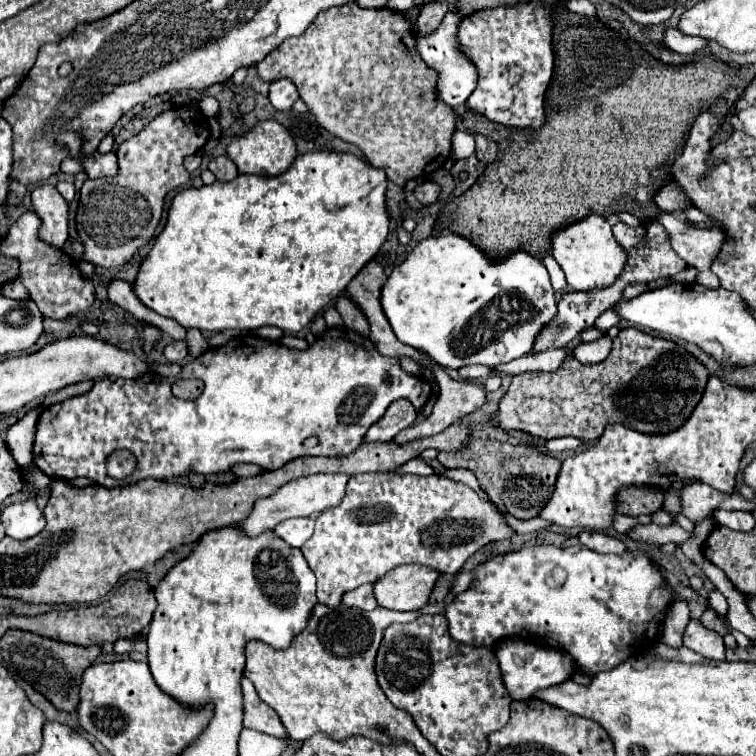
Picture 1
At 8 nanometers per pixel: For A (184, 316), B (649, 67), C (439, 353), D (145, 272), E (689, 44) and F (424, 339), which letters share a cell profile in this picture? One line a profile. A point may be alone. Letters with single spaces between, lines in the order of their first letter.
A D
B
C F
E

